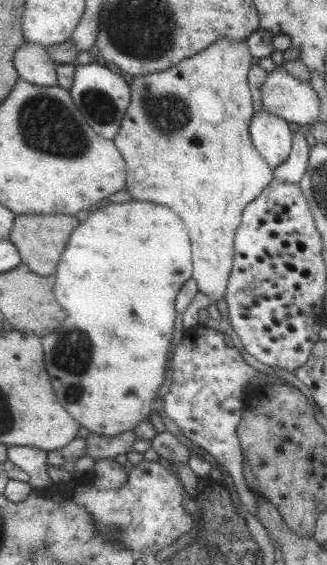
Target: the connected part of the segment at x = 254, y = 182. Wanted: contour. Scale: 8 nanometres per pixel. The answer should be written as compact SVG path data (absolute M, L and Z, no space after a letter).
M218 39L213 41L202 51L198 51L196 55L185 57L182 61L176 63L172 67L168 67L164 71L154 73L146 73L146 75L132 76L130 84L130 102L120 123L118 133L114 136L112 143L118 148L120 155L123 157L126 165L126 179L124 189L128 191L131 199L138 201L152 201L158 205L166 206L174 211L179 218L182 219L184 227L188 229L190 235L190 245L192 245L192 279L195 281L198 291L208 298L210 304L214 305L220 300L224 300L227 280L231 269L232 257L234 256L233 240L235 239L235 231L241 222L242 210L250 203L262 190L273 180L273 168L262 159L262 156L254 149L249 136L249 123L254 115L252 110L252 101L248 83L246 83L246 75L252 64L252 55L248 51L246 41L236 41L236 39Z

